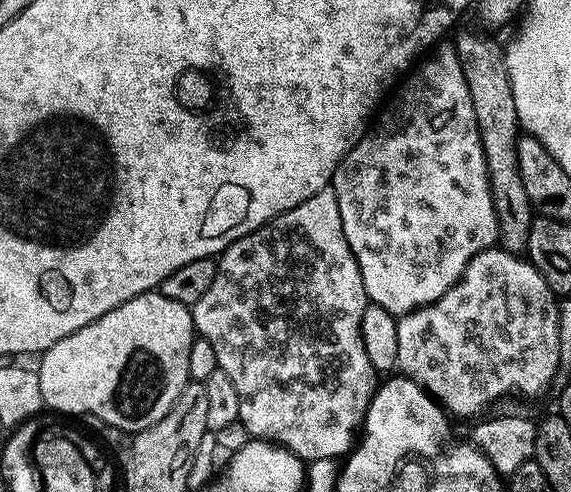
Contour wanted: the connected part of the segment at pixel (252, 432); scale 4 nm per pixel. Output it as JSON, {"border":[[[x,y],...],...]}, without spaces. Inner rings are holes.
{"border":[[[331,186],[323,187],[318,193],[314,193],[314,197],[310,197],[306,201],[302,201],[302,205],[298,205],[294,209],[290,209],[286,213],[282,213],[276,219],[270,220],[266,225],[262,225],[256,231],[251,231],[246,237],[242,237],[238,241],[234,241],[225,251],[220,252],[218,262],[216,265],[216,272],[214,273],[214,282],[210,284],[210,289],[206,289],[206,293],[202,293],[202,297],[198,297],[198,301],[191,304],[190,310],[192,312],[192,325],[195,334],[199,338],[210,341],[210,345],[214,348],[214,357],[218,357],[218,368],[226,373],[226,377],[230,377],[230,381],[234,381],[234,389],[238,389],[238,413],[240,414],[239,422],[246,425],[249,436],[254,439],[267,439],[270,443],[278,443],[285,447],[288,451],[292,451],[299,459],[311,461],[314,459],[334,459],[339,460],[341,457],[347,456],[351,452],[354,444],[358,439],[358,432],[364,425],[364,414],[368,412],[368,406],[372,401],[373,395],[378,390],[378,373],[370,365],[370,359],[366,357],[366,349],[362,345],[362,333],[360,326],[362,325],[362,313],[365,307],[369,306],[368,294],[362,285],[362,273],[358,261],[354,257],[354,253],[350,249],[350,245],[346,241],[346,233],[342,229],[342,213],[338,213],[338,197],[336,192],[332,190]]]}

